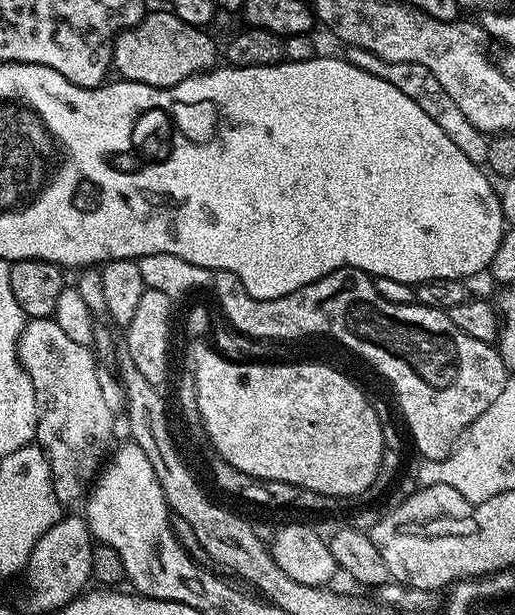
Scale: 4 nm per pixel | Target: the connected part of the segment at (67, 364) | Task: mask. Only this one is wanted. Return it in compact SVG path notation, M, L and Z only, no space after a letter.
M33 317L19 336L19 361L35 388L39 412L35 436L47 455L53 491L60 506L82 502L108 456L107 448L112 448L117 420L97 383L100 366L95 365L96 354L86 345L73 343L51 317Z

